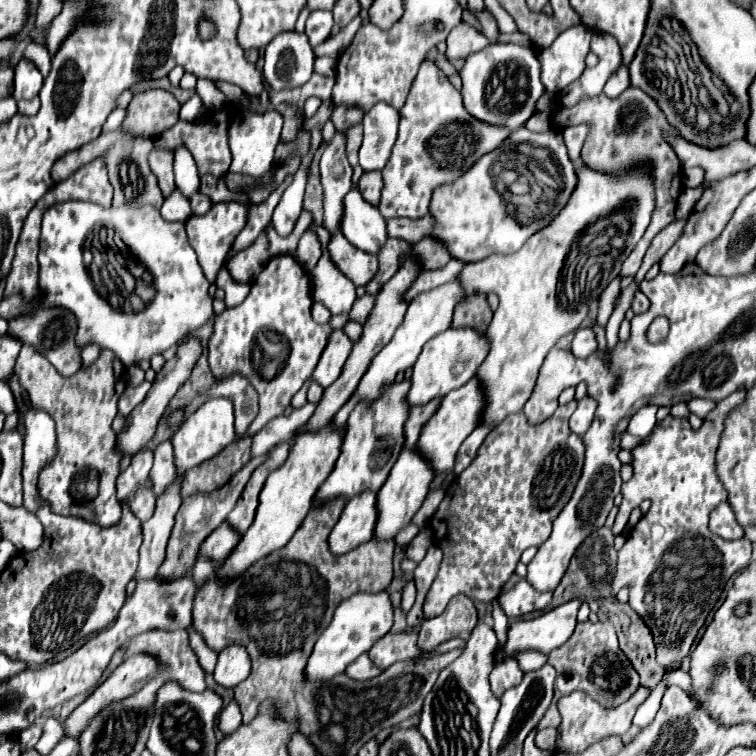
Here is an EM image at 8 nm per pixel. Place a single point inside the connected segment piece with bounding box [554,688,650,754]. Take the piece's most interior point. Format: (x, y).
(584, 722)

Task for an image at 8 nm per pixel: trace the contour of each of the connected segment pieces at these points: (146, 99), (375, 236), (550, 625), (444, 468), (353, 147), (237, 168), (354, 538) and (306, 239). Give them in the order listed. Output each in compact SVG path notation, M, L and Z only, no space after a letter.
M148 90L148 92L140 92L132 98L130 106L128 106L128 116L122 124L124 132L132 132L134 136L146 136L146 138L156 138L160 136L164 130L172 128L178 122L178 112L180 112L180 104L178 100L166 92L166 90Z
M352 188L348 196L344 196L344 216L340 220L340 232L350 244L368 254L376 254L388 238L384 230L384 218L380 216L376 206L362 200L358 188Z
M570 600L534 620L514 622L508 628L508 642L504 650L498 652L498 660L512 656L516 650L532 648L550 654L554 648L562 646L574 632L580 604L582 600Z
M472 378L462 388L446 394L440 408L436 410L436 414L424 424L422 436L418 440L418 450L430 460L430 464L436 468L436 472L448 472L444 484L450 484L454 480L452 466L454 466L456 452L458 452L460 444L468 438L468 434L482 422L482 412L484 412L484 392L482 392L480 380Z
M356 124L356 126L350 126L346 130L346 138L348 138L348 160L352 166L358 166L358 148L362 144L362 124Z
M240 110L228 128L228 146L232 152L230 172L246 176L264 176L274 162L274 150L280 140L280 130L282 130L282 116L278 112L268 110L266 114L258 116L248 110Z
M368 490L346 502L338 524L334 526L328 544L332 554L346 554L356 546L372 540L378 520L376 492Z
M306 230L298 242L294 256L296 260L300 260L300 264L316 264L322 256L322 244L318 240L318 234L312 230Z

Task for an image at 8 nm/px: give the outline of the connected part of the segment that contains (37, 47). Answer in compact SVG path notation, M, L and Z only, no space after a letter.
M30 42L24 50L24 58L28 58L30 62L36 62L36 68L40 68L40 74L46 78L50 72L50 58L48 52L44 52L44 44L42 42Z

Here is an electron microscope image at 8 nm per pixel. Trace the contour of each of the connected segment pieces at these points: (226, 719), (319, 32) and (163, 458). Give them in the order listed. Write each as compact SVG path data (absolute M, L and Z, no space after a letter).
M232 700L232 702L220 712L220 724L218 724L218 728L220 728L224 734L230 734L230 732L234 732L240 724L242 724L242 714L240 714L238 704Z
M314 10L310 12L308 20L306 20L306 36L308 36L308 42L312 46L324 42L328 36L330 36L330 28L332 28L332 12L326 12L326 10Z
M162 442L156 452L154 452L154 466L150 472L152 478L152 488L156 492L156 496L160 496L166 488L168 482L172 482L174 478L174 458L172 458L172 444L170 442Z

